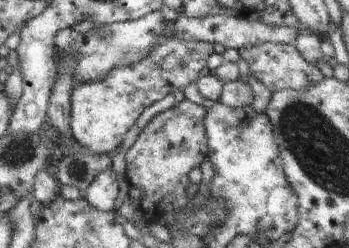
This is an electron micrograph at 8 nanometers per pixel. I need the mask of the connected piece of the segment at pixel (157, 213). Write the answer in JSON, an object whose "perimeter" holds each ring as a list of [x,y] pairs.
{"perimeter":[[[185,98],[175,107],[150,118],[147,125],[142,128],[125,153],[125,175],[132,191],[129,193],[129,200],[120,207],[118,212],[127,220],[131,222],[132,219],[140,217],[146,225],[159,223],[159,220],[167,213],[187,211],[185,205],[191,200],[187,197],[187,187],[191,185],[189,173],[191,173],[191,169],[201,165],[210,153],[206,115],[207,110],[202,105],[197,105]]]}

